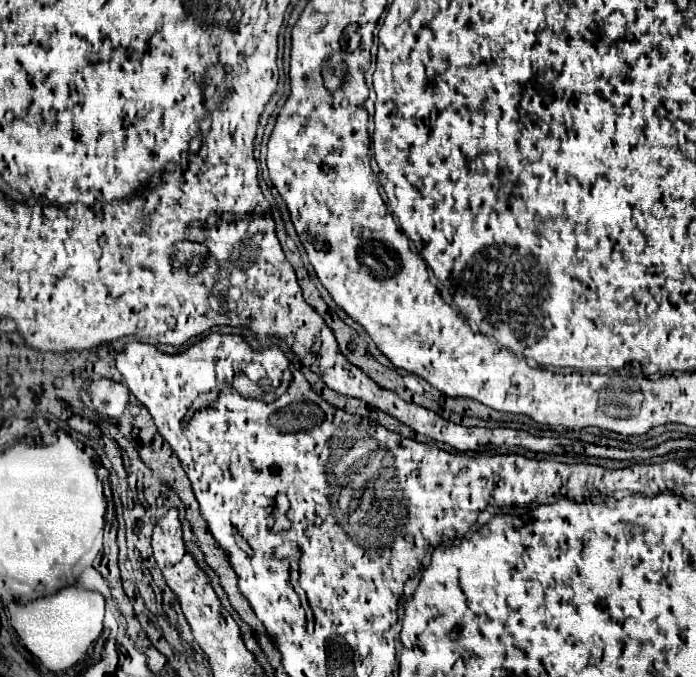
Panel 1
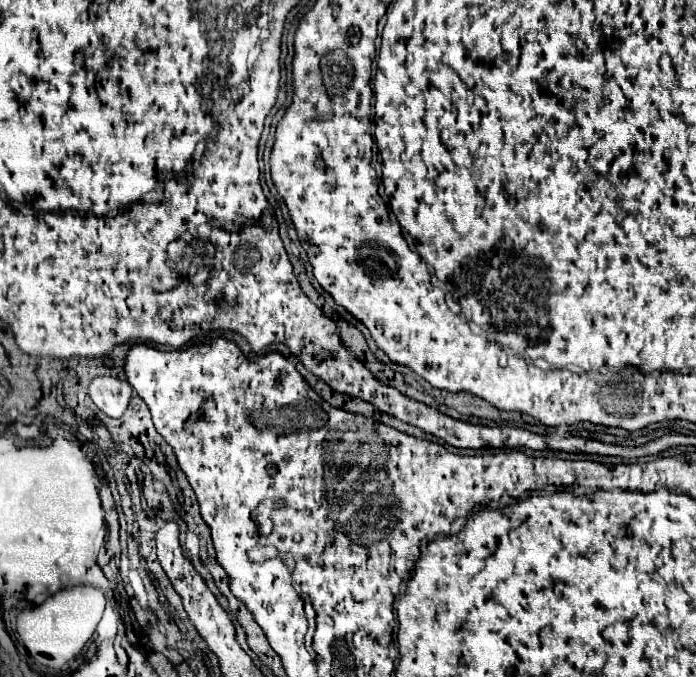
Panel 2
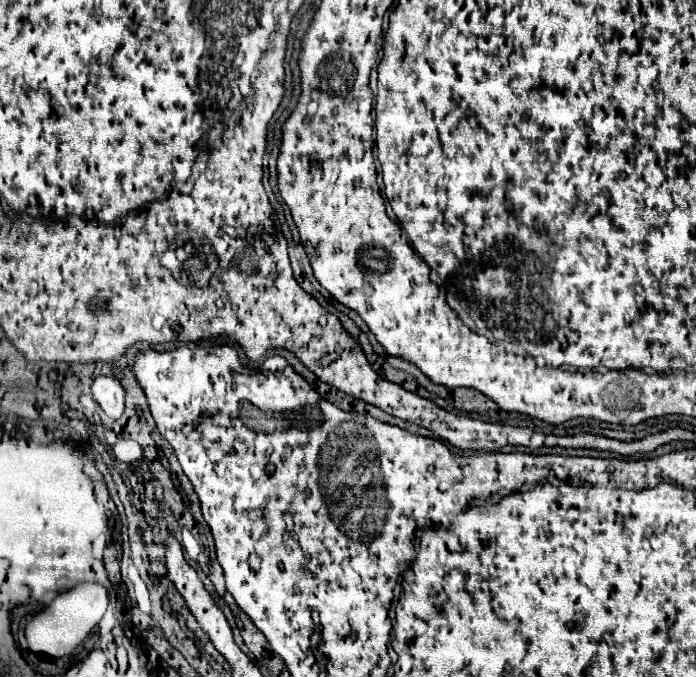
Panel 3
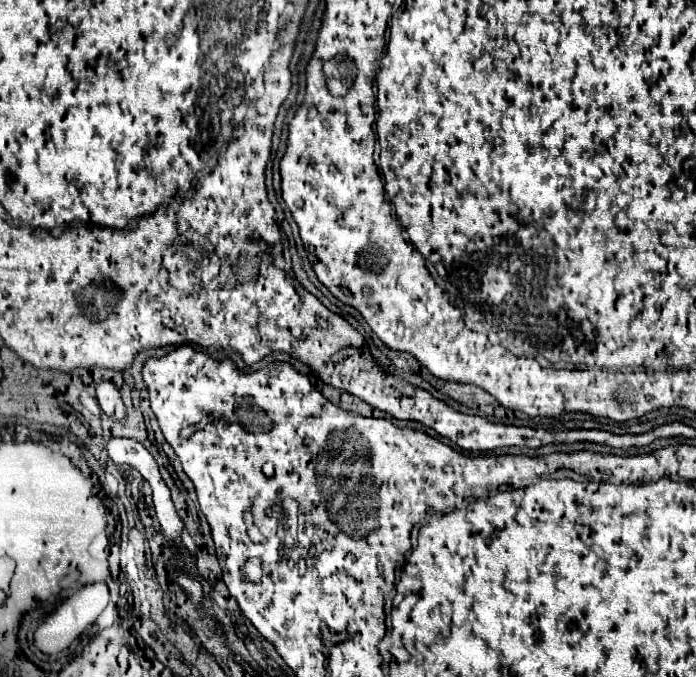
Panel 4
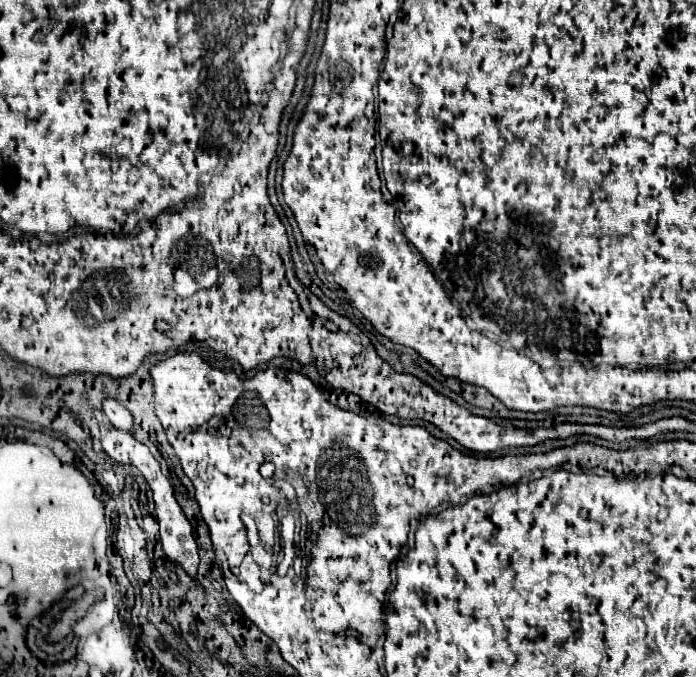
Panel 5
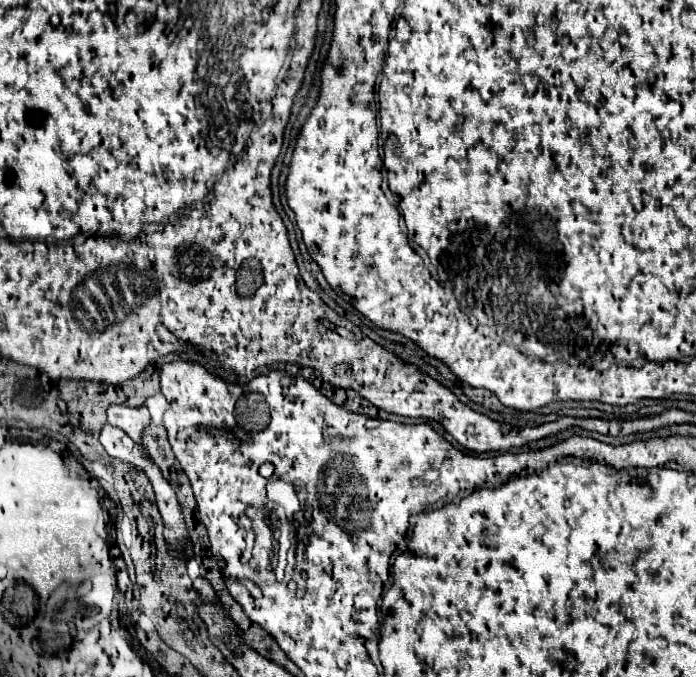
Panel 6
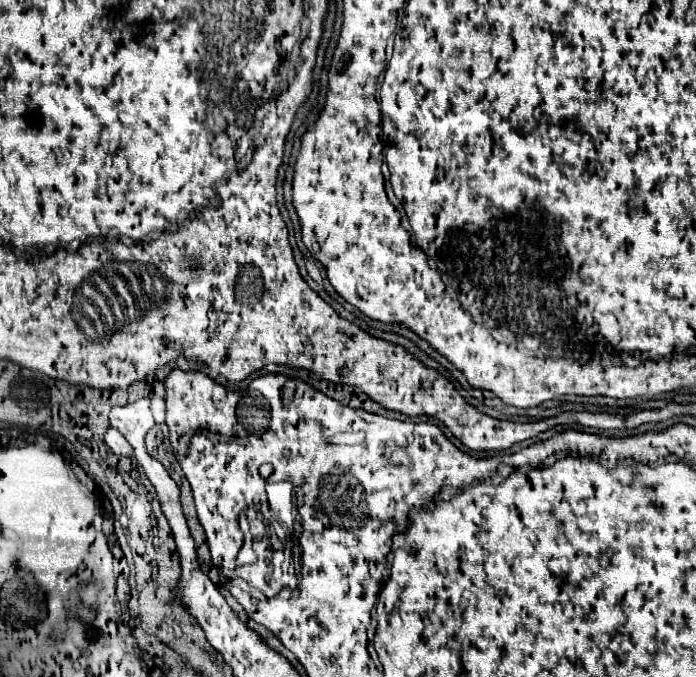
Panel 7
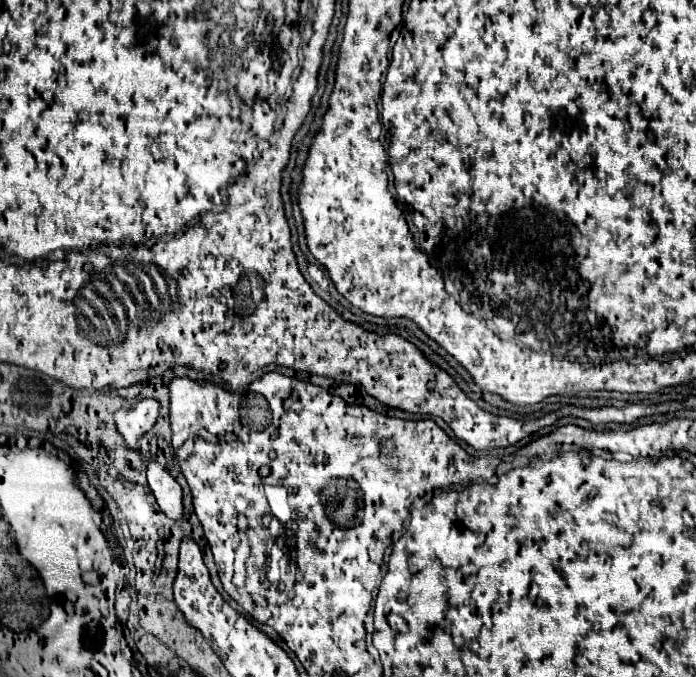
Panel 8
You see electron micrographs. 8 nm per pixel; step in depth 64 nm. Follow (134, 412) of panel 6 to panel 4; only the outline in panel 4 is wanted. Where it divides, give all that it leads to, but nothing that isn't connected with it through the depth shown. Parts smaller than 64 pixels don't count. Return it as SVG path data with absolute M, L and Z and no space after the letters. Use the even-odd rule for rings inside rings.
M104 380L96 386L96 400L104 410L104 414L110 416L112 420L122 420L126 416L126 408L120 398L120 392L110 380Z

